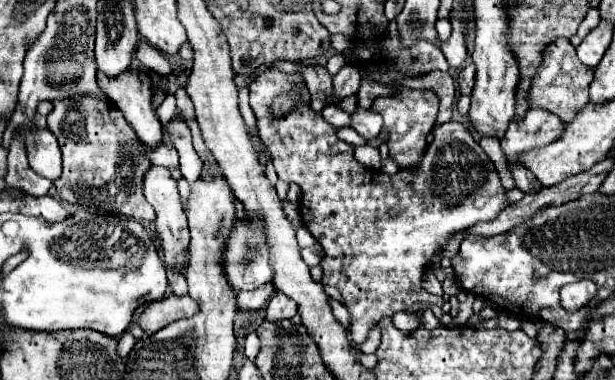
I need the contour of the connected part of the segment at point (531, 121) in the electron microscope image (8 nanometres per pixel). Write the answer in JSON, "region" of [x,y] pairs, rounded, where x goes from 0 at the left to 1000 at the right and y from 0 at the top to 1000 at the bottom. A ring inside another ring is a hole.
{"region":[[[862,287],[852,313],[829,324],[813,382],[823,413],[839,413],[859,392],[901,376],[911,366],[914,345],[917,324],[907,303],[885,287]]]}

